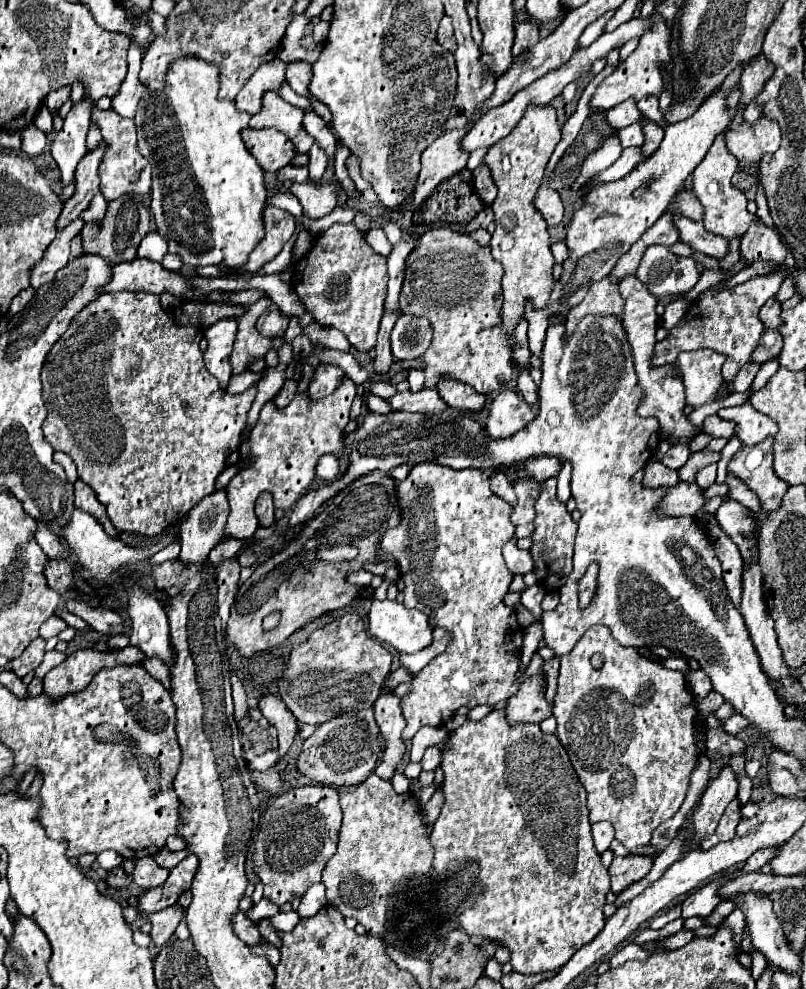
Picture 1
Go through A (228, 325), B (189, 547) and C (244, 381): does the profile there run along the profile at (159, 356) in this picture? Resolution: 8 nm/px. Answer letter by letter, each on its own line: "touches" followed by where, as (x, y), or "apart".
A: touches (212, 373)
B: touches (194, 506)
C: touches (241, 392)

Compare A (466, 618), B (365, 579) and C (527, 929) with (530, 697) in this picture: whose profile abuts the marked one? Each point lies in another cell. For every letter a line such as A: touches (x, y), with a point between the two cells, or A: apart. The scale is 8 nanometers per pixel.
A: touches (523, 682)
B: apart
C: touches (518, 723)

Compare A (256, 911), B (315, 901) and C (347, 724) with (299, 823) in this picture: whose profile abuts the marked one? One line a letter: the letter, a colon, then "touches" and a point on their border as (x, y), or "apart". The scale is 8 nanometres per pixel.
A: touches (271, 900)
B: touches (308, 887)
C: touches (326, 784)

